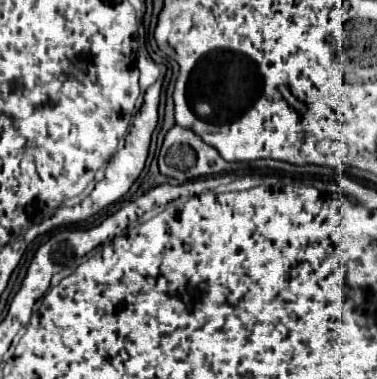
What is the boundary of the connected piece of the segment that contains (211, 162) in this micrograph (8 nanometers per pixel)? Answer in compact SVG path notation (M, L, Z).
M175 125L163 141L159 153L159 171L179 183L213 173L237 169L237 163L223 161L217 149L205 145L197 133Z

